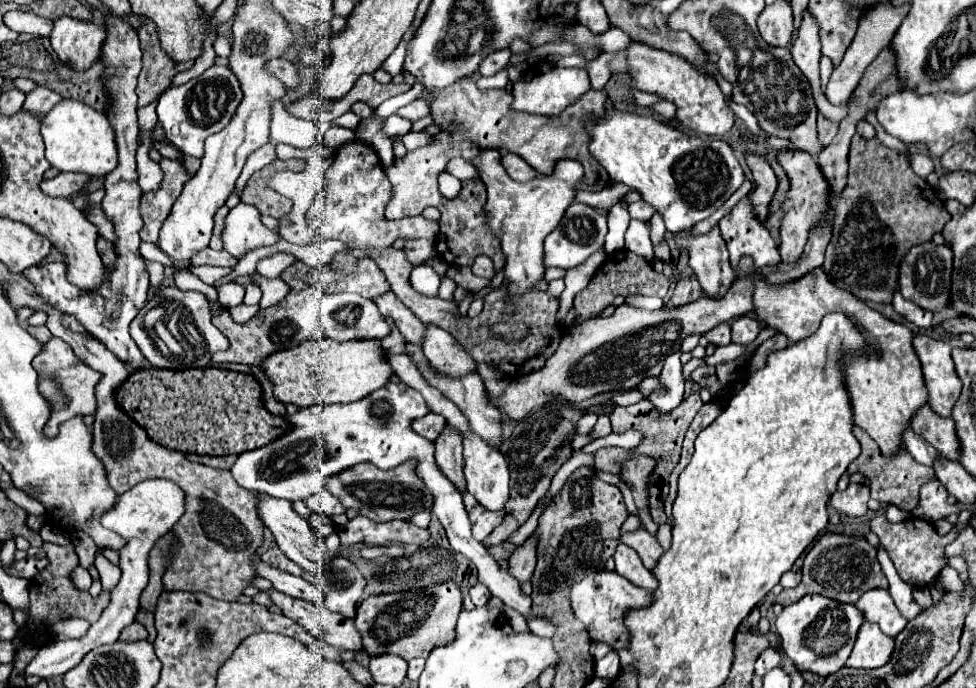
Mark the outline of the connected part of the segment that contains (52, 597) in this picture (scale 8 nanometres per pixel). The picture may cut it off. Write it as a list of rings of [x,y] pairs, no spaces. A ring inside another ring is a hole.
[[[44,544],[44,550],[48,554],[48,566],[30,580],[30,624],[52,624],[58,622],[64,616],[70,618],[84,618],[88,622],[96,622],[102,614],[102,610],[110,602],[110,592],[102,592],[98,598],[92,598],[88,592],[80,592],[74,588],[70,580],[70,572],[78,566],[78,556],[74,552],[74,546],[58,546],[58,544]]]

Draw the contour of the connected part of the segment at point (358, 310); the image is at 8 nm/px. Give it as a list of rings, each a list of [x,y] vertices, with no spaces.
[[[326,294],[324,302],[320,306],[320,328],[328,334],[328,338],[334,338],[338,342],[348,340],[382,340],[390,334],[390,326],[384,320],[384,316],[378,312],[376,304],[368,298],[362,298],[360,294]]]

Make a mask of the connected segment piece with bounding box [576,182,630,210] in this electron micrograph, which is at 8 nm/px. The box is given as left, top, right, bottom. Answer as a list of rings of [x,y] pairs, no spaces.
[[[612,182],[608,184],[602,192],[578,192],[576,194],[576,202],[588,204],[592,208],[598,208],[598,210],[608,210],[610,206],[614,206],[618,202],[620,196],[624,196],[630,188],[626,184],[620,184],[620,182]]]

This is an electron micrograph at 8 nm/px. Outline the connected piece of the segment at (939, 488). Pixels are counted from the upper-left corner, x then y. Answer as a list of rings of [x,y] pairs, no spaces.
[[[934,478],[932,482],[928,482],[928,486],[924,484],[920,490],[920,504],[918,508],[912,512],[914,516],[926,518],[928,522],[938,522],[940,518],[946,518],[950,514],[958,514],[958,506],[950,506],[946,502],[948,492],[946,488]]]

